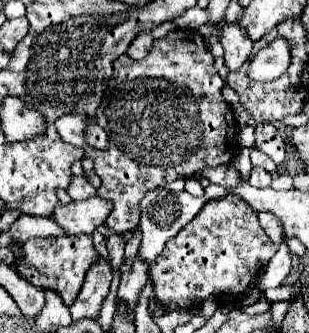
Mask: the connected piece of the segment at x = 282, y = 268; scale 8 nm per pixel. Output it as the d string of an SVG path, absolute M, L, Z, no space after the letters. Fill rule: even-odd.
M280 245L278 253L270 259L270 263L266 265L264 273L260 273L260 277L256 279L256 285L260 291L266 291L270 287L280 287L282 281L286 279L286 275L290 273L290 265L292 265L292 255L284 245Z

